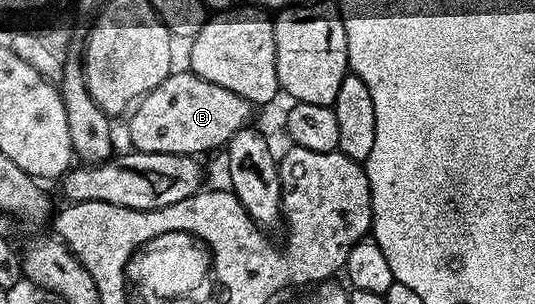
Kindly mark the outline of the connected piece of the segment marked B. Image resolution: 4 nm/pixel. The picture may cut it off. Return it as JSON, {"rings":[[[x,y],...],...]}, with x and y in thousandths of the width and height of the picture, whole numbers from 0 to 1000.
{"rings":[[[323,237],[314,247],[295,289],[271,309],[260,336],[252,339],[250,359],[237,378],[239,454],[247,464],[245,490],[265,507],[357,507],[376,513],[394,493],[424,484],[437,434],[458,424],[471,388],[475,352],[452,316],[430,303],[422,289],[407,289],[407,276],[393,276],[378,263],[366,243],[346,237]]]}

